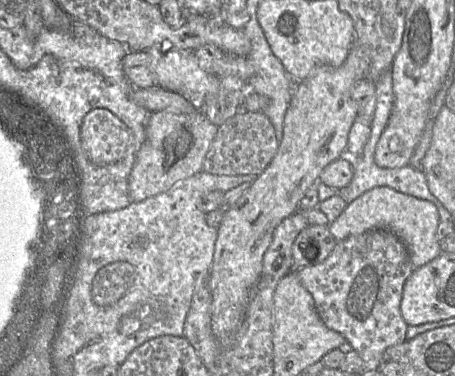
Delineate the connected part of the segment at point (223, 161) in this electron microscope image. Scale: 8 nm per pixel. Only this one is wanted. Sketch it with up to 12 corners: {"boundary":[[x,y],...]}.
{"boundary":[[262,111],[219,126],[204,160],[214,175],[259,176],[279,144]]}

